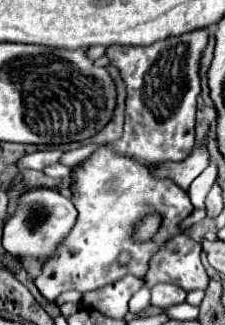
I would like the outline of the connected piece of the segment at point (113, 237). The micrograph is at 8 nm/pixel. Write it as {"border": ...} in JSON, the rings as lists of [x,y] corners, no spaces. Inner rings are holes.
{"border":[[[207,30],[187,32],[183,36],[153,42],[149,46],[109,46],[105,56],[125,82],[127,108],[123,138],[101,146],[89,160],[81,162],[73,172],[73,204],[79,212],[77,224],[59,248],[55,258],[45,260],[41,276],[35,284],[39,292],[55,302],[67,290],[91,292],[103,288],[125,274],[141,278],[147,272],[149,258],[171,236],[179,234],[179,222],[185,220],[193,204],[185,190],[171,180],[157,180],[145,168],[147,162],[185,160],[195,140],[195,100],[201,92],[197,64],[207,46]],[[159,212],[163,226],[153,242],[133,242],[133,224],[149,214]],[[127,252],[129,262],[119,264],[119,256]]]}

